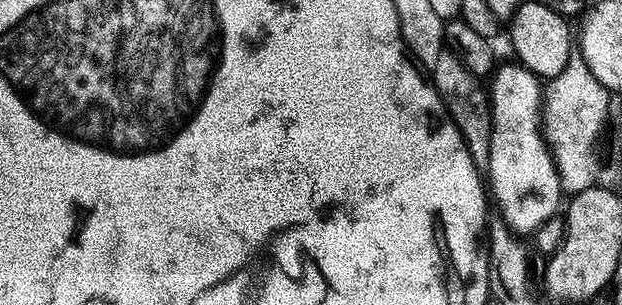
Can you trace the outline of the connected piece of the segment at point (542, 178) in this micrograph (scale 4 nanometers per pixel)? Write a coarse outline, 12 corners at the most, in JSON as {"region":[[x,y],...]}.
{"region":[[496,66],[487,183],[518,235],[563,205],[543,81]]}

